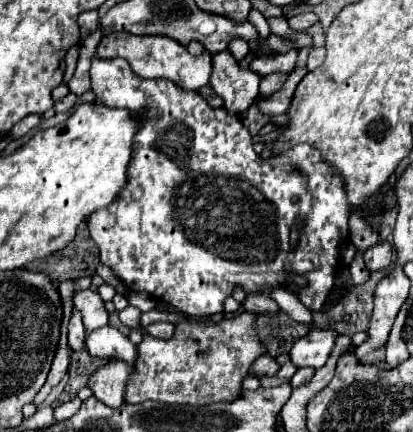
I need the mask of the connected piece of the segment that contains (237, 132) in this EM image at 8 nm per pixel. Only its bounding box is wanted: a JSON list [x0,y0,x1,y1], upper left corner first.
[88,58,350,318]

